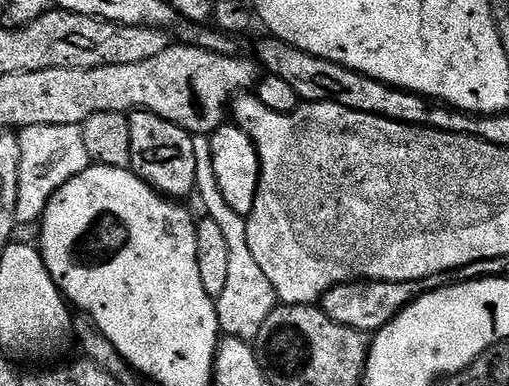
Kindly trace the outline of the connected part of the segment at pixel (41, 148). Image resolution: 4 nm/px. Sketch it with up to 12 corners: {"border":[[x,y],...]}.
{"border":[[80,125],[20,132],[18,224],[91,165]]}

